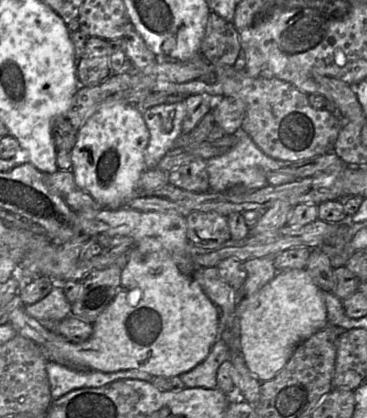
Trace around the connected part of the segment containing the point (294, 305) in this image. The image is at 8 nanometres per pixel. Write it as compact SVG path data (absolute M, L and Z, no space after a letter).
M286 269L262 289L246 299L246 307L239 317L240 354L247 367L261 382L273 379L287 364L296 347L329 324L323 290L313 281L307 269Z

